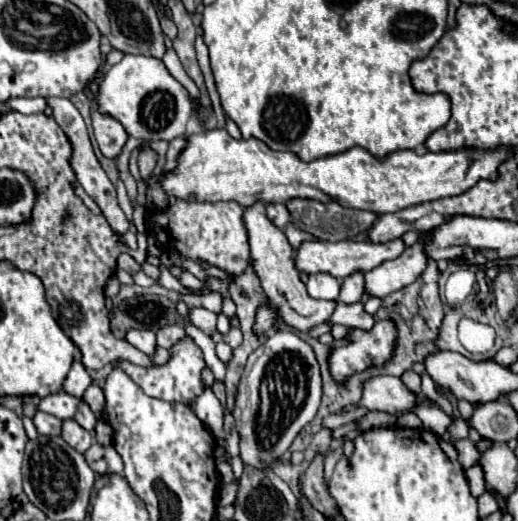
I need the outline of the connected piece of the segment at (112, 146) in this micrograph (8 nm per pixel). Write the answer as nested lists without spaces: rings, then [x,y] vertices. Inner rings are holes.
[[[92,100],[92,124],[94,124],[94,136],[96,136],[100,152],[106,158],[116,160],[128,140],[124,126],[108,114],[100,114],[94,100]]]

